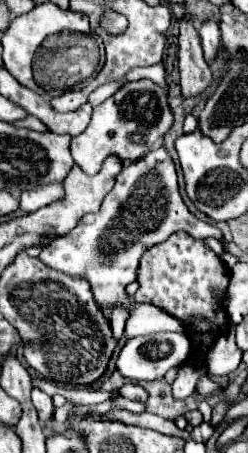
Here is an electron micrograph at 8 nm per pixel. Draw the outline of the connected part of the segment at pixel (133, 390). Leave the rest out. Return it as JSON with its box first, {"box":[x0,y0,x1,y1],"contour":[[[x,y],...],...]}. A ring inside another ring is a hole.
{"box":[118,384,146,402],"contour":[[[124,384],[120,390],[118,390],[118,396],[122,398],[128,398],[128,400],[140,400],[140,402],[146,402],[146,390],[140,386],[140,384]]]}

